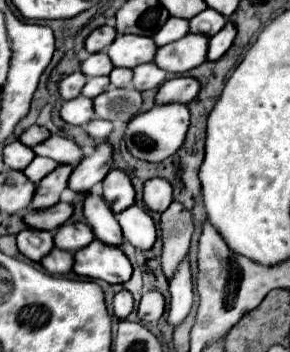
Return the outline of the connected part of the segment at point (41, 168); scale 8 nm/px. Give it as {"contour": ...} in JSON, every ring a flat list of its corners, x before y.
{"contour":[[36,156,24,170,24,174,36,184,40,182,46,174,50,174,50,170,56,170,58,168,58,162,54,162,52,158,42,158,42,156]]}

